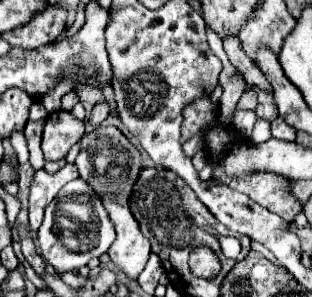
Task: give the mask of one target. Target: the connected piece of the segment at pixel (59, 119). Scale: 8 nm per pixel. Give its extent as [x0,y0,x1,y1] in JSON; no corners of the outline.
[42,110,84,160]

